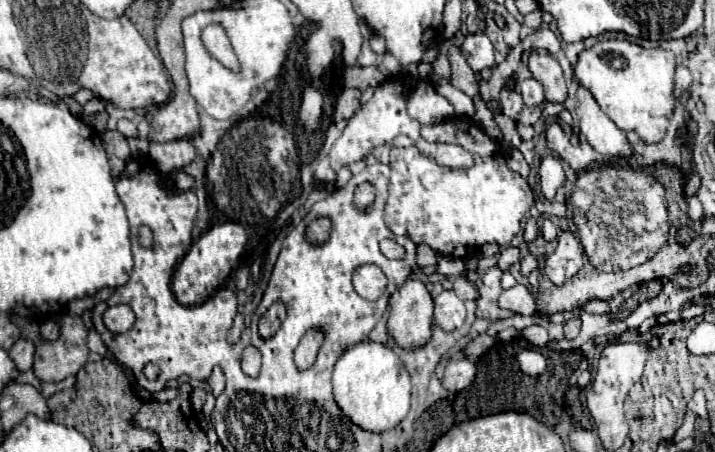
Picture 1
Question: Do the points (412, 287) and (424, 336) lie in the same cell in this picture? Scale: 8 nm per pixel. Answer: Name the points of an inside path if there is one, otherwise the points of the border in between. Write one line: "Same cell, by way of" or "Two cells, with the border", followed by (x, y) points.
Same cell, by way of (422, 310)

